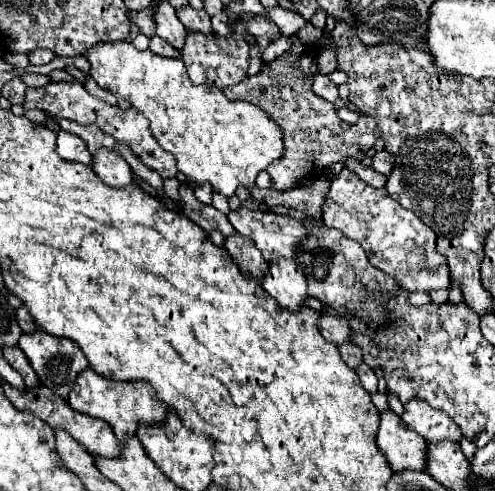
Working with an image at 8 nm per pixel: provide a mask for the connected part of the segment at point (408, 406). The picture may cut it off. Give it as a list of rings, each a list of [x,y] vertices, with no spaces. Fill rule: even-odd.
[[[412,398],[404,404],[404,412],[400,418],[408,428],[430,442],[440,442],[444,438],[460,442],[462,438],[460,428],[448,418],[446,412],[440,412],[418,398]]]

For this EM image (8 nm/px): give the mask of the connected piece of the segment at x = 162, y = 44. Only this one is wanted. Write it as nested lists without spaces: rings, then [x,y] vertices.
[[[154,36],[154,38],[150,40],[150,50],[152,50],[154,54],[158,54],[158,56],[174,58],[174,48],[172,48],[172,44],[168,44],[166,40],[160,40],[158,36]]]

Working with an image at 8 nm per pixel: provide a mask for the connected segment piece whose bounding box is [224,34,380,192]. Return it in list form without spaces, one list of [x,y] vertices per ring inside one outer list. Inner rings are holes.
[[[296,34],[290,36],[290,40],[292,48],[274,62],[262,64],[258,74],[246,76],[240,84],[224,88],[224,94],[230,100],[246,100],[256,104],[282,128],[284,154],[266,168],[272,182],[270,188],[278,192],[296,188],[302,178],[318,178],[336,162],[346,162],[348,158],[364,160],[366,152],[380,138],[378,126],[370,116],[360,116],[356,124],[346,124],[338,118],[332,102],[326,102],[308,90],[308,74],[318,72],[318,48],[302,44]]]

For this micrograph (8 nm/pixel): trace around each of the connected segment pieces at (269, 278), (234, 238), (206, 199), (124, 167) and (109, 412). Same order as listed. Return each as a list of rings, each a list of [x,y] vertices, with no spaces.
[[[288,258],[270,260],[268,270],[258,280],[258,284],[266,294],[276,298],[282,308],[288,310],[302,308],[304,300],[308,298],[304,272],[300,272],[300,266]]]
[[[234,232],[224,238],[224,248],[240,264],[244,274],[252,274],[252,276],[260,278],[260,272],[264,272],[266,260],[260,256],[260,250],[248,238]]]
[[[196,184],[194,186],[194,192],[196,192],[196,198],[204,204],[212,204],[212,186],[210,184]]]
[[[100,148],[96,154],[92,154],[92,170],[108,186],[116,186],[116,188],[136,186],[136,180],[134,180],[130,166],[114,150]]]
[[[86,368],[84,372],[78,374],[68,394],[68,404],[82,414],[106,420],[120,442],[136,434],[136,424],[158,424],[166,416],[166,406],[156,398],[156,392],[150,382],[146,380],[120,382],[120,380],[102,376],[92,368]]]

